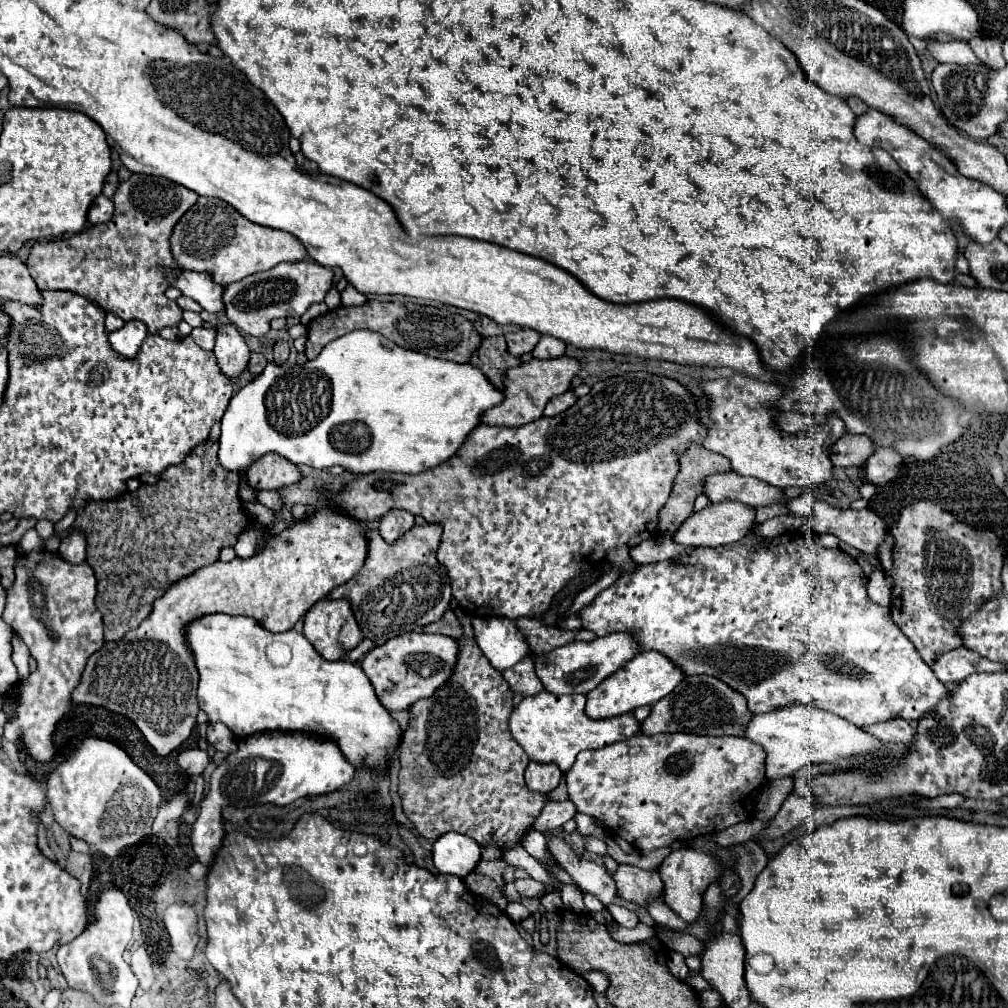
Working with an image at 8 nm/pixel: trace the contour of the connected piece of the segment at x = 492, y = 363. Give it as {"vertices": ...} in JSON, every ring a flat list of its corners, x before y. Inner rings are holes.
{"vertices":[[492,336,484,338,482,346,474,352,470,364,480,368,498,390,504,390,504,376,510,368,520,366,520,358,514,358,508,352,504,336]]}

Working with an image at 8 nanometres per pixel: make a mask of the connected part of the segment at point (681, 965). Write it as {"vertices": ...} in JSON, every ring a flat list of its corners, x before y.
{"vertices":[[672,952,672,958,670,955,670,958,667,962,667,965,669,967,670,972,677,978,681,980,686,980,686,978,689,975,690,970,685,964,685,957,678,953,678,952]]}

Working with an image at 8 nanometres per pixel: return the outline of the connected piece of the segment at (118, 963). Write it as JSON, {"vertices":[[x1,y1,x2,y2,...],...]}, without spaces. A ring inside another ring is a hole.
{"vertices":[[110,888,98,896,98,902,94,906,94,920,86,926,86,930,80,936,76,936,68,944,62,944,56,954,60,970,70,988,90,992,96,1002,106,1006,130,1006,138,990,138,978,124,962,122,954,132,938,132,922,134,914,130,914,126,896,120,890]]}

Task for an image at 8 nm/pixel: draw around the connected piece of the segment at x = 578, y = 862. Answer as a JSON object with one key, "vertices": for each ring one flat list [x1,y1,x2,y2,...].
{"vertices":[[552,840,548,844,548,848,552,850,552,854,560,862,560,866,572,876,572,880,578,884,580,890,596,896,604,906,618,898,616,882,612,880,612,876,608,874,608,870,604,866,578,858,572,852,572,848,568,844,564,844,562,840]]}

